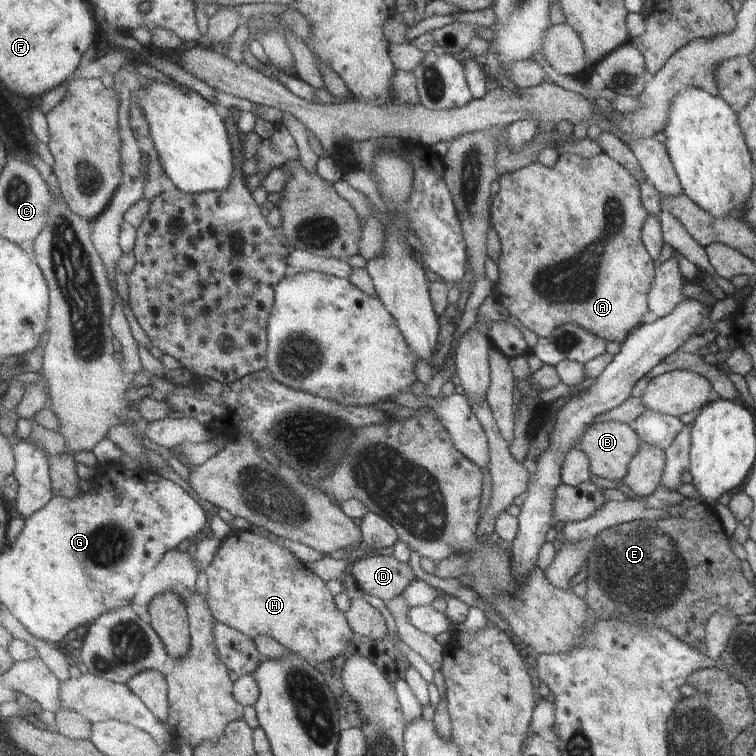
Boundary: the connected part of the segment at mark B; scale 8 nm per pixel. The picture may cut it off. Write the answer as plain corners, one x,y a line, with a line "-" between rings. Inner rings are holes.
614,421
591,423
579,443
579,450
585,454
589,462
590,476
597,476
603,480
621,481
627,473
627,466
631,456
637,453
640,441
637,439
635,432
627,425

